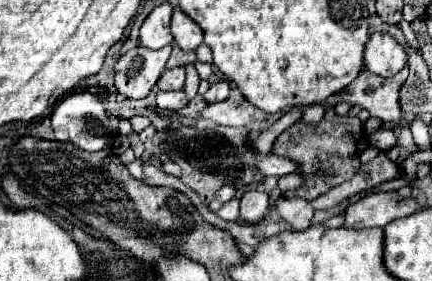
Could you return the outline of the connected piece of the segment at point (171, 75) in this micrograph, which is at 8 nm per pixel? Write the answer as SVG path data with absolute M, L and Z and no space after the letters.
M173 68L173 70L165 70L163 76L157 82L157 88L167 92L167 90L181 90L185 82L185 70L183 68Z

